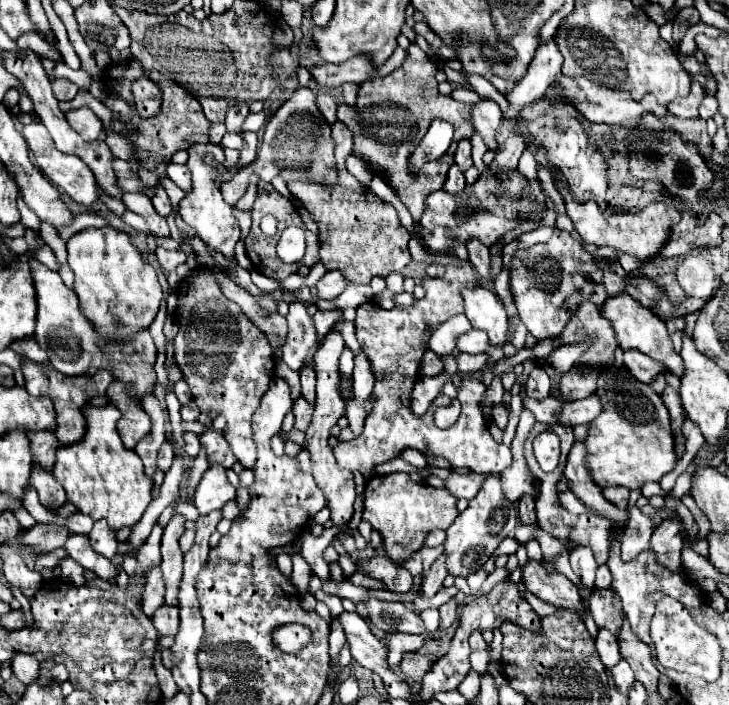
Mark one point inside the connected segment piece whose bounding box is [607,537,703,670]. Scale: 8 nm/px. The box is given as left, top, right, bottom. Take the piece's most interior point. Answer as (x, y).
(640, 584)

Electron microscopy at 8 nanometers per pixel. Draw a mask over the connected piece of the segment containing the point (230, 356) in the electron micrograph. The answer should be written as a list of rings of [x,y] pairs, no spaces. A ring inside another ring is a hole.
[[[199,267],[199,273],[195,271],[187,277],[187,289],[179,291],[179,333],[175,337],[177,365],[199,411],[211,419],[217,415],[227,419],[223,435],[227,437],[233,455],[241,461],[241,465],[251,469],[257,459],[257,447],[251,437],[251,417],[259,407],[261,397],[269,389],[275,373],[269,339],[247,319],[239,305],[221,293],[209,269]],[[205,363],[209,363],[209,367],[205,367]]]

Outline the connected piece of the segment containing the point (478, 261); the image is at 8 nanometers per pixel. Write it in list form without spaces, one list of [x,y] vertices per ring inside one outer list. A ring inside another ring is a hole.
[[[469,239],[467,243],[467,251],[469,251],[469,261],[473,263],[477,275],[481,279],[489,277],[489,247],[483,243],[477,243],[477,239]]]

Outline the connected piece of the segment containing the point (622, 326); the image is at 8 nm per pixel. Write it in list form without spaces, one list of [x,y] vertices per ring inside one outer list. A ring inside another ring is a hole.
[[[621,293],[617,297],[605,299],[605,303],[599,307],[599,311],[611,323],[611,327],[615,331],[615,339],[617,339],[617,343],[619,343],[619,347],[623,351],[627,351],[627,349],[641,351],[641,353],[649,355],[651,359],[661,361],[671,373],[683,375],[685,367],[681,363],[681,357],[673,351],[673,343],[671,343],[671,337],[667,333],[665,323],[657,315],[653,315],[647,307],[641,307],[641,303],[637,303],[637,301],[631,299],[631,295]]]

